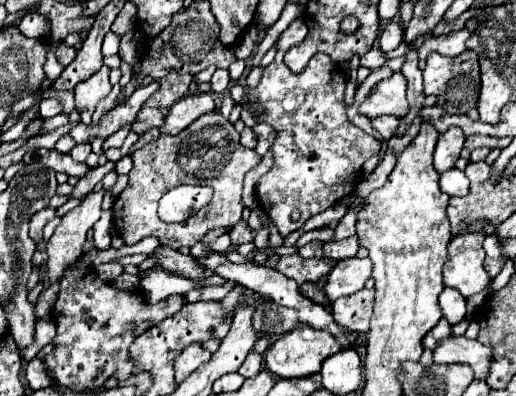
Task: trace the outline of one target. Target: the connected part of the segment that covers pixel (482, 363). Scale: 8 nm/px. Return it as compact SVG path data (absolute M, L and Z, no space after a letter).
M448 337L434 349L434 363L466 363L474 369L474 379L486 379L492 361L492 347L468 337Z

